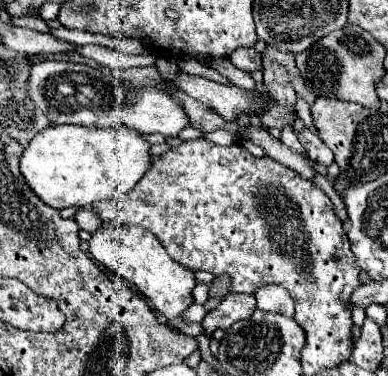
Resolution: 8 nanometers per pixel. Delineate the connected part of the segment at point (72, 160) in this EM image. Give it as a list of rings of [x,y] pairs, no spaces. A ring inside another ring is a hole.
[[[50,125],[44,131],[40,131],[30,145],[24,149],[20,157],[20,171],[26,175],[28,185],[40,199],[56,209],[64,207],[90,207],[94,201],[102,199],[116,199],[144,177],[146,169],[150,167],[152,155],[150,155],[150,143],[144,139],[142,133],[132,131],[128,127],[80,127],[80,125]]]

